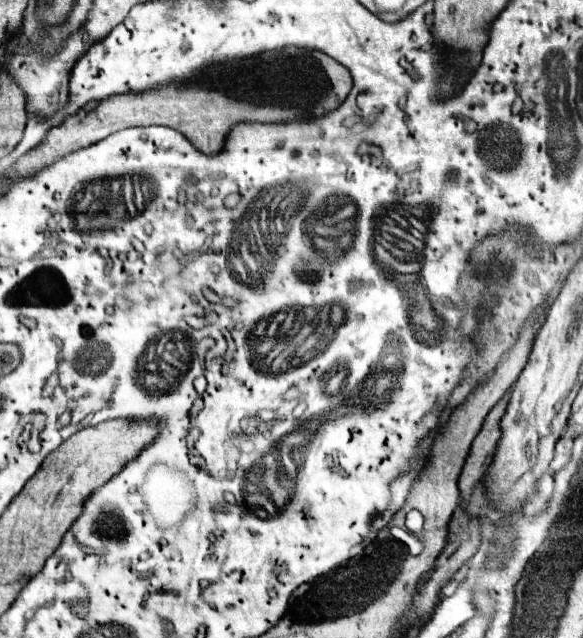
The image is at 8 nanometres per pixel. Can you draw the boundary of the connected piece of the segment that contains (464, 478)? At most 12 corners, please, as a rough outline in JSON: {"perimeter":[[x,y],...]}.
{"perimeter":[[511,390],[487,414],[471,444],[459,490],[463,498],[493,460]]}

